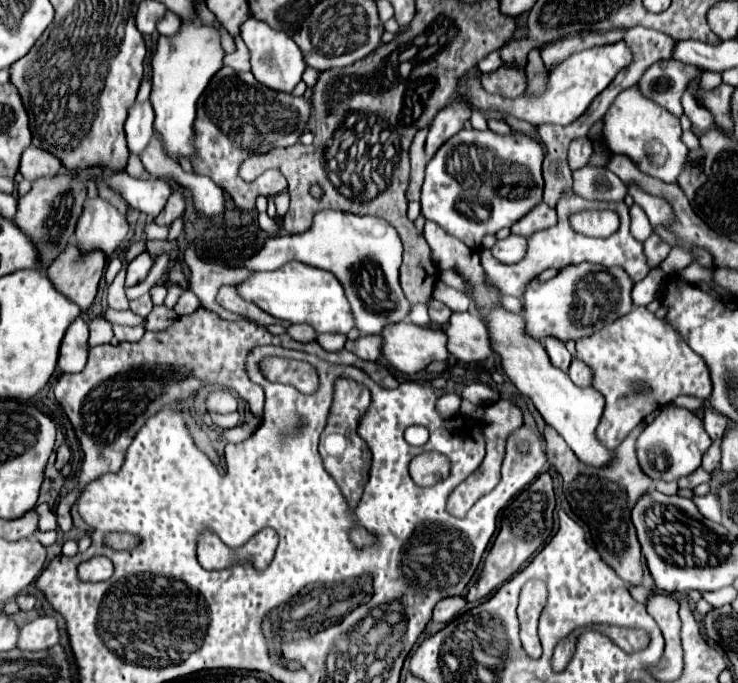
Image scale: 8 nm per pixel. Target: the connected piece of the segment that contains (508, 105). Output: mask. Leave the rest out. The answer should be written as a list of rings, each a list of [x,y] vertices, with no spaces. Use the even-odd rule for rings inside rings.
[[[619,41],[619,43],[613,43],[613,45],[593,47],[593,49],[573,53],[571,57],[567,57],[559,67],[555,67],[555,71],[549,73],[547,91],[543,95],[537,95],[537,97],[521,95],[517,99],[493,97],[491,93],[485,93],[479,79],[467,79],[467,81],[461,81],[459,89],[453,93],[451,99],[465,97],[465,99],[469,99],[473,103],[473,109],[511,113],[517,119],[523,119],[523,121],[527,121],[527,123],[531,123],[535,127],[545,125],[545,123],[569,125],[569,121],[575,121],[577,117],[581,117],[581,113],[585,113],[585,109],[591,105],[593,97],[597,97],[613,81],[613,77],[621,69],[625,69],[625,65],[629,65],[631,61],[633,61],[633,57],[629,53],[629,47],[623,41]]]

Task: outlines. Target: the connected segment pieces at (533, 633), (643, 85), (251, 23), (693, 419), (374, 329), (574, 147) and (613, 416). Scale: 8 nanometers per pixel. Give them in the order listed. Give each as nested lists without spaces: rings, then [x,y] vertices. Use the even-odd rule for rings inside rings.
[[[529,579],[519,597],[519,623],[521,623],[521,645],[531,659],[541,657],[541,643],[537,637],[537,619],[547,601],[547,585],[541,579]]]
[[[675,59],[657,61],[651,65],[645,75],[639,81],[639,89],[645,97],[651,97],[665,109],[669,109],[673,115],[681,117],[681,95],[689,89],[691,83],[695,83],[701,75],[701,69],[695,65],[685,65]]]
[[[249,17],[241,25],[241,37],[243,37],[245,45],[251,51],[251,73],[255,75],[255,79],[261,85],[265,85],[265,87],[269,87],[273,91],[291,93],[297,87],[297,83],[301,81],[301,75],[303,75],[303,71],[307,67],[297,43],[289,35],[285,35],[283,31],[271,29],[269,25],[265,25],[263,21],[259,21],[255,17]]]
[[[669,405],[661,409],[661,415],[655,417],[651,425],[643,429],[637,439],[637,459],[641,469],[653,481],[677,481],[689,473],[693,473],[701,465],[703,453],[709,449],[711,439],[703,427],[703,419],[699,419],[689,409]]]
[[[321,211],[313,219],[313,227],[301,235],[277,235],[265,239],[263,249],[243,263],[251,271],[273,271],[287,261],[301,261],[325,271],[331,271],[345,289],[355,315],[355,327],[363,335],[381,333],[387,325],[407,319],[411,303],[405,299],[399,285],[401,239],[397,231],[379,217],[359,217],[341,211]]]
[[[587,137],[573,141],[571,147],[569,147],[569,167],[571,167],[571,171],[585,167],[589,163],[591,155],[593,155],[593,149],[591,149],[591,143],[589,143]]]
[[[635,307],[625,317],[613,321],[611,325],[605,325],[605,329],[601,329],[599,333],[579,339],[577,341],[577,357],[589,365],[589,369],[593,371],[591,387],[595,387],[607,401],[605,413],[597,427],[597,441],[601,445],[605,445],[607,449],[617,449],[621,445],[621,441],[631,433],[633,427],[637,427],[655,409],[673,403],[675,397],[693,395],[693,397],[699,397],[705,401],[711,395],[711,377],[709,377],[705,361],[697,353],[693,353],[693,349],[689,349],[689,345],[685,345],[685,341],[681,341],[681,337],[677,335],[677,331],[671,325],[665,325],[663,319],[657,319],[645,307]],[[639,379],[649,385],[649,391],[637,395],[631,389],[631,383],[639,381]]]

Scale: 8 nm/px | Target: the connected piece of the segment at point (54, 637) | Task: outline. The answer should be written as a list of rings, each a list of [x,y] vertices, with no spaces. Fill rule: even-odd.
[[[37,617],[19,631],[17,647],[23,651],[43,651],[59,643],[59,627],[53,617]]]

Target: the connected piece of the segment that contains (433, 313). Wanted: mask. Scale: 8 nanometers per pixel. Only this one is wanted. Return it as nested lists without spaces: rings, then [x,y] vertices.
[[[429,301],[429,317],[431,317],[433,323],[437,323],[437,325],[443,327],[449,321],[451,313],[453,311],[445,303],[441,303],[441,301]]]

